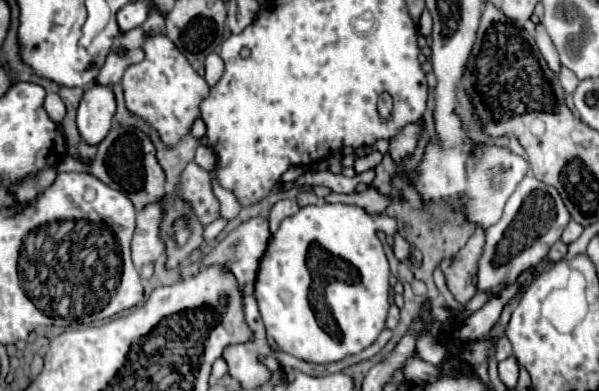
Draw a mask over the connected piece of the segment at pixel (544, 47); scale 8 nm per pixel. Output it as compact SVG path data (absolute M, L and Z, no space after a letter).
M541 22L535 26L535 42L537 42L537 48L539 48L539 52L543 54L547 66L549 66L555 74L559 74L559 70L561 70L559 54L557 54L555 46L553 46L553 42L551 42L551 38L549 38L549 34L547 34L547 30L545 30L545 26L543 26Z

